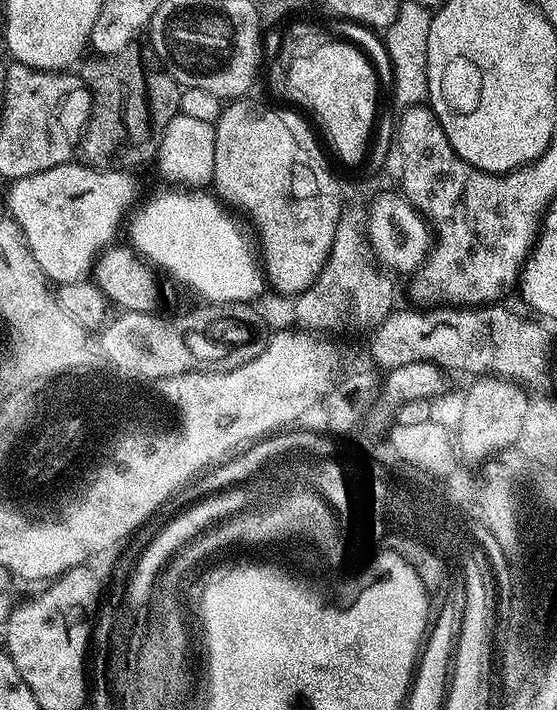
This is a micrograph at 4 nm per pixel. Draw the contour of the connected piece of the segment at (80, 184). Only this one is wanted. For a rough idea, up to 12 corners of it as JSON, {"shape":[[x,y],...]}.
{"shape":[[69,162],[13,180],[7,215],[53,285],[89,279],[136,190]]}

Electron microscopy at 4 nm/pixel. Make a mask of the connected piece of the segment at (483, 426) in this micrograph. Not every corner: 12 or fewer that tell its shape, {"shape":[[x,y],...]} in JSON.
{"shape":[[499,376],[473,379],[458,444],[488,458],[510,447],[529,393]]}

